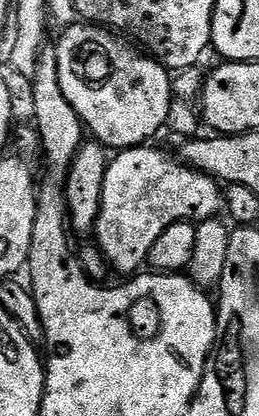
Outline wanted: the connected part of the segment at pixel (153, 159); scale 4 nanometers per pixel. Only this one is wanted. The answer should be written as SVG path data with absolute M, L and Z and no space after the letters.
M153 147L120 150L110 160L103 179L103 203L95 241L109 261L110 270L129 273L125 275L136 274L148 262L155 239L167 227L180 221L208 221L223 209L223 189L214 178L192 169L174 154L173 158L161 149L149 148Z

